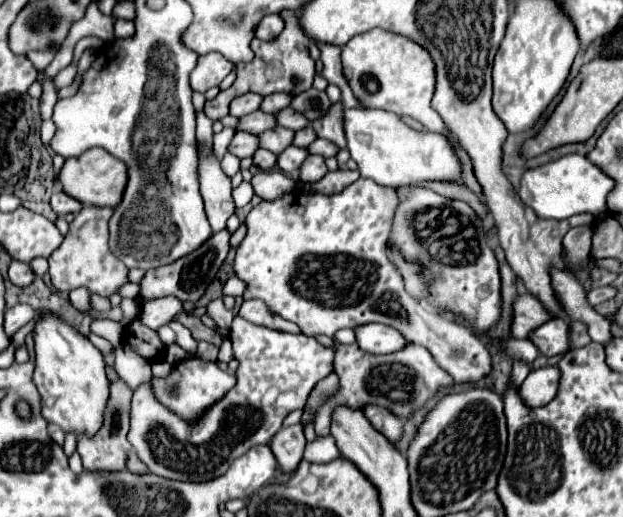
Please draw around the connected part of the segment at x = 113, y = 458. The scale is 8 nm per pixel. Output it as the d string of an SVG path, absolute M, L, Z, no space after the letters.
M107 367L107 379L109 379L109 399L103 415L103 427L95 435L79 435L77 439L77 453L81 455L83 467L91 471L121 471L125 469L125 457L131 449L127 441L129 431L129 411L131 411L131 397L133 389L117 375L113 367Z

